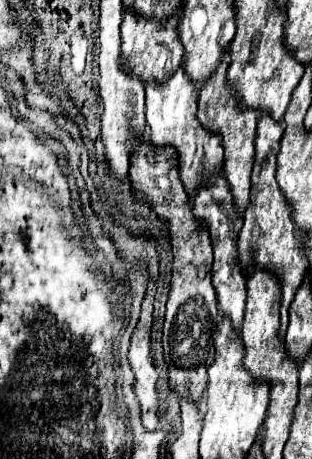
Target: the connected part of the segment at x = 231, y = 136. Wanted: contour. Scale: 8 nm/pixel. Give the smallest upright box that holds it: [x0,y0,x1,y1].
[197,48,259,218]

